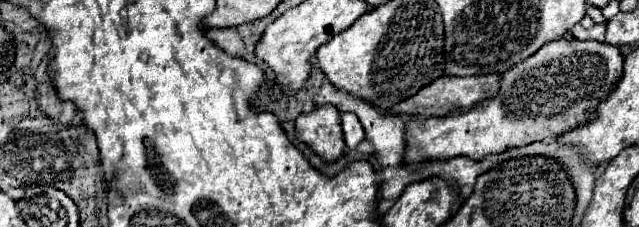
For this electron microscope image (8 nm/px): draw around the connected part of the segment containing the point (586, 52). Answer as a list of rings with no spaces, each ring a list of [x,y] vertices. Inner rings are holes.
[[[578,39],[550,41],[502,75],[500,93],[494,99],[446,117],[410,119],[406,161],[416,165],[424,159],[450,159],[454,155],[466,155],[478,161],[506,147],[544,141],[594,121],[598,105],[614,91],[622,77],[622,63],[620,49],[608,43]]]

